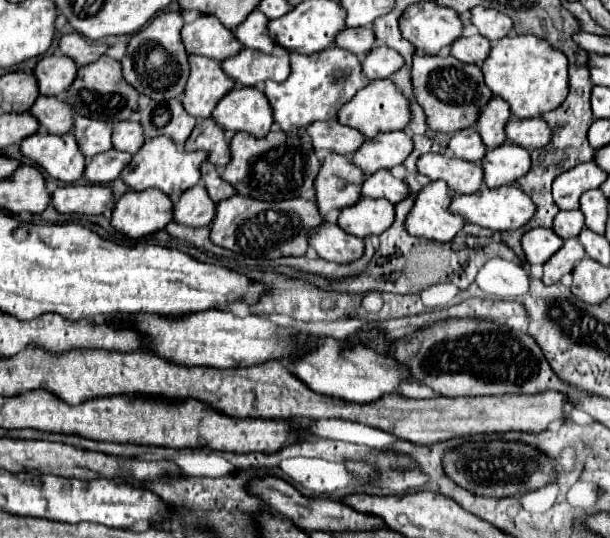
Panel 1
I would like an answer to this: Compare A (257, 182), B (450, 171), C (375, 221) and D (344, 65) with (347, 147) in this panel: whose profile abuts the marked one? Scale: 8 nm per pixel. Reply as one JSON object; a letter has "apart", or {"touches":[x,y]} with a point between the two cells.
{"A":{"touches":[310,141]},"B":"apart","C":"apart","D":{"touches":[320,120]}}

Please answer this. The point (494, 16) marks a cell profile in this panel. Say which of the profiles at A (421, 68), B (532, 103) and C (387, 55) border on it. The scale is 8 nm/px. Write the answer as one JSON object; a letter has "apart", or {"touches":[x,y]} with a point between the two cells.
{"A":"apart","B":{"touches":[501,38]},"C":"apart"}

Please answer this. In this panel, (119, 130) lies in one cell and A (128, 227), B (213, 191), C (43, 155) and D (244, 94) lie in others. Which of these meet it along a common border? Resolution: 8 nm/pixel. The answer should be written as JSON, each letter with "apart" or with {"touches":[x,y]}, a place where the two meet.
{"A":"apart","B":"apart","C":"apart","D":"apart"}

